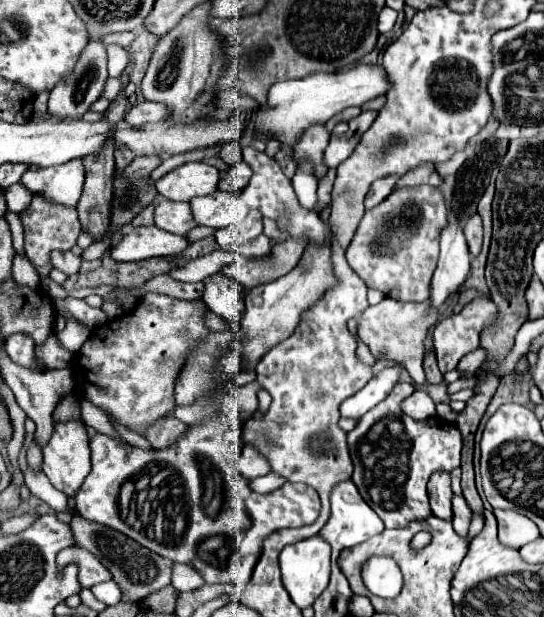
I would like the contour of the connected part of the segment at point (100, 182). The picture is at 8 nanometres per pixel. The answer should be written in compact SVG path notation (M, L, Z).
M107 145L97 157L85 157L85 187L77 207L83 229L93 233L93 239L101 239L109 231L109 203L113 195L115 159L113 147Z

